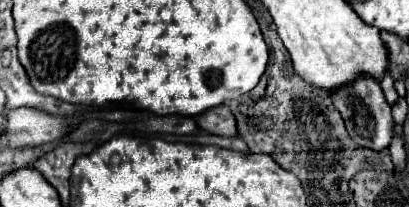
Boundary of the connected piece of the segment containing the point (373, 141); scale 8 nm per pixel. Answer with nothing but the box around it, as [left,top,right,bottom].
[331,78,393,150]

